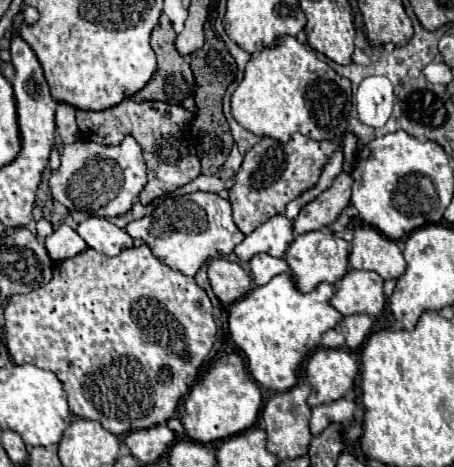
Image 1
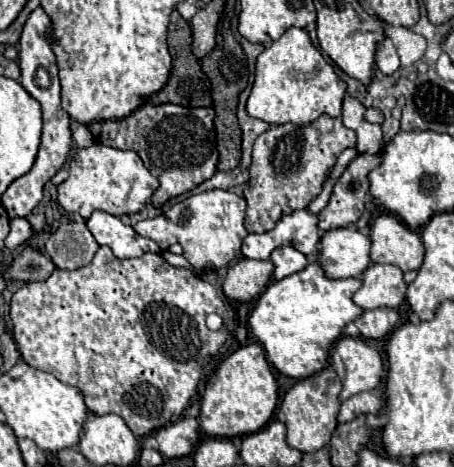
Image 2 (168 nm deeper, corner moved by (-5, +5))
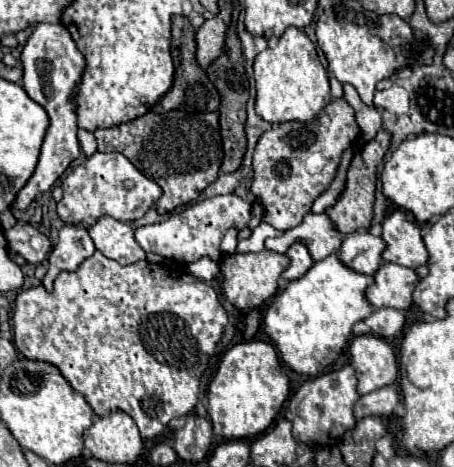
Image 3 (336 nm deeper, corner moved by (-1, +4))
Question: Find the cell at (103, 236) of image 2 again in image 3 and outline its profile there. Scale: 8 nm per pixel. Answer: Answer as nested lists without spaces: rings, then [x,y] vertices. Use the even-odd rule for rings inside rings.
[[[101,216],[91,228],[89,234],[107,258],[119,264],[133,264],[137,260],[145,260],[145,250],[133,236],[133,228],[125,222],[119,222],[111,216]]]

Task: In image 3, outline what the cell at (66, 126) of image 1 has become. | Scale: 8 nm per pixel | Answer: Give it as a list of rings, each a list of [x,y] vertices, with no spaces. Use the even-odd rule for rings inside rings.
[[[79,130],[77,134],[79,138],[79,144],[81,144],[81,150],[85,152],[85,156],[91,156],[95,150],[97,150],[97,142],[95,142],[95,136],[87,130]]]

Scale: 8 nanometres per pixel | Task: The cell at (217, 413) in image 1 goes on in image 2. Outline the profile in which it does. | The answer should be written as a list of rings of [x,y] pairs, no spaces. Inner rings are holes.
[[[259,343],[240,346],[231,353],[219,369],[211,375],[205,385],[205,395],[201,401],[201,431],[211,437],[241,437],[259,431],[271,419],[279,395],[277,395],[277,379],[271,371],[267,355]]]

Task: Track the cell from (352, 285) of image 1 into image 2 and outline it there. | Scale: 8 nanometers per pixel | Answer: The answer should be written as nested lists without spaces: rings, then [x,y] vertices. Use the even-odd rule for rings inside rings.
[[[373,263],[363,273],[363,285],[353,295],[353,301],[363,309],[393,307],[397,309],[405,301],[407,283],[403,281],[403,271],[397,265],[377,265]]]

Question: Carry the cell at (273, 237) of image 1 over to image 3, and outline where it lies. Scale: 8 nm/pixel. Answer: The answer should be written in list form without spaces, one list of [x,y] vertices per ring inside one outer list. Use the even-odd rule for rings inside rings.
[[[309,212],[299,226],[287,230],[283,236],[267,238],[265,248],[283,254],[283,250],[287,250],[287,246],[293,242],[301,242],[313,260],[323,260],[325,256],[339,252],[341,234],[335,230],[335,226],[331,226],[325,214]]]

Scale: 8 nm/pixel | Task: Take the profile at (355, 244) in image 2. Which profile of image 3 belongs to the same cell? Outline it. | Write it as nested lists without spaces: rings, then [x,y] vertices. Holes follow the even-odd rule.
[[[351,232],[343,238],[337,256],[347,268],[359,274],[373,274],[381,266],[383,248],[385,242],[381,238],[369,232]]]

